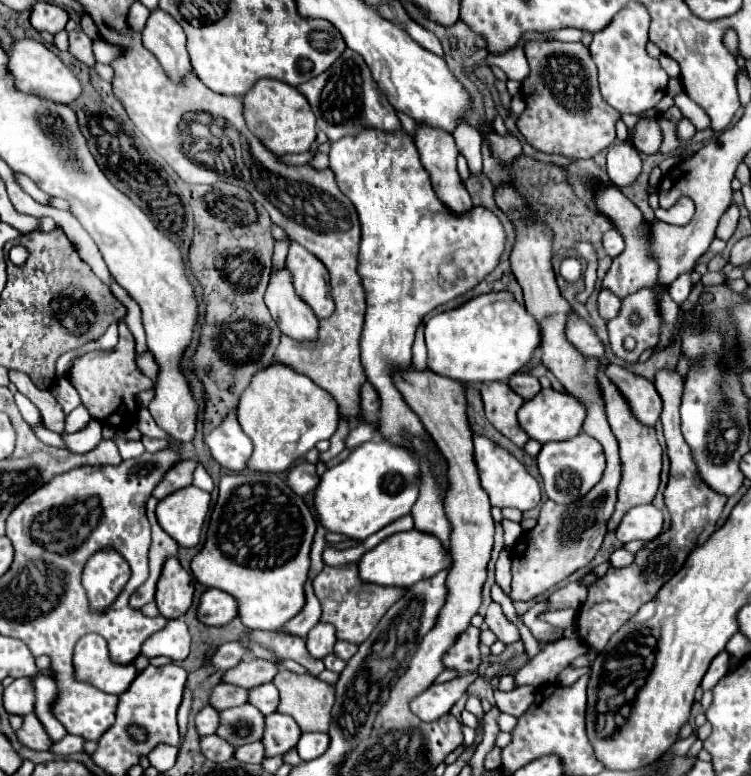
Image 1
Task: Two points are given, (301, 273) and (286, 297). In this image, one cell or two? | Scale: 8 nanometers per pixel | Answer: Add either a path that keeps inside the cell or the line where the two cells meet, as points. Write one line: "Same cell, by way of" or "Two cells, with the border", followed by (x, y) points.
Two cells, with the border (285, 269), (290, 273), (291, 283), (297, 297), (300, 297), (301, 301), (308, 304), (319, 319)

